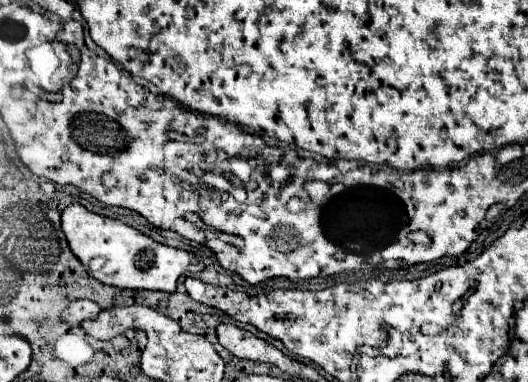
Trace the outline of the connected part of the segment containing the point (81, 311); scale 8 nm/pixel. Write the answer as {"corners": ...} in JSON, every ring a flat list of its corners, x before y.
{"corners":[[79,299,73,301,65,311,63,311,63,321,71,323,71,325,81,325,81,321,85,319,95,319,101,313,99,305,89,301,89,299]]}

